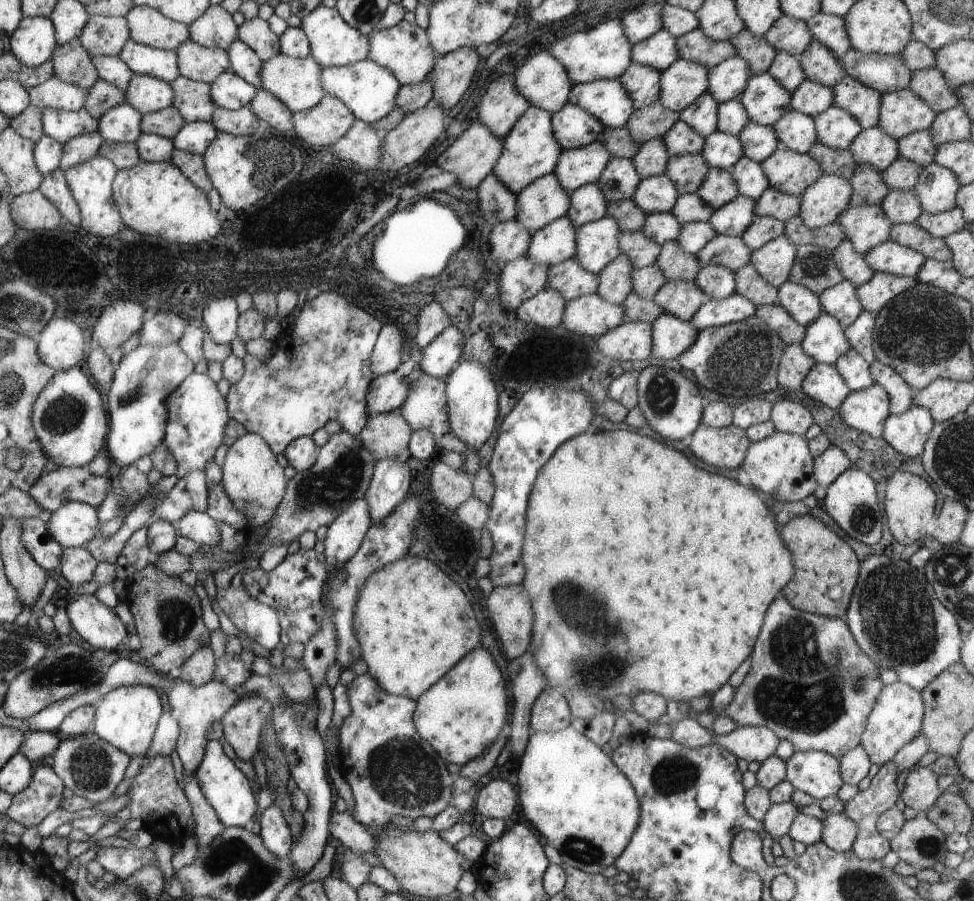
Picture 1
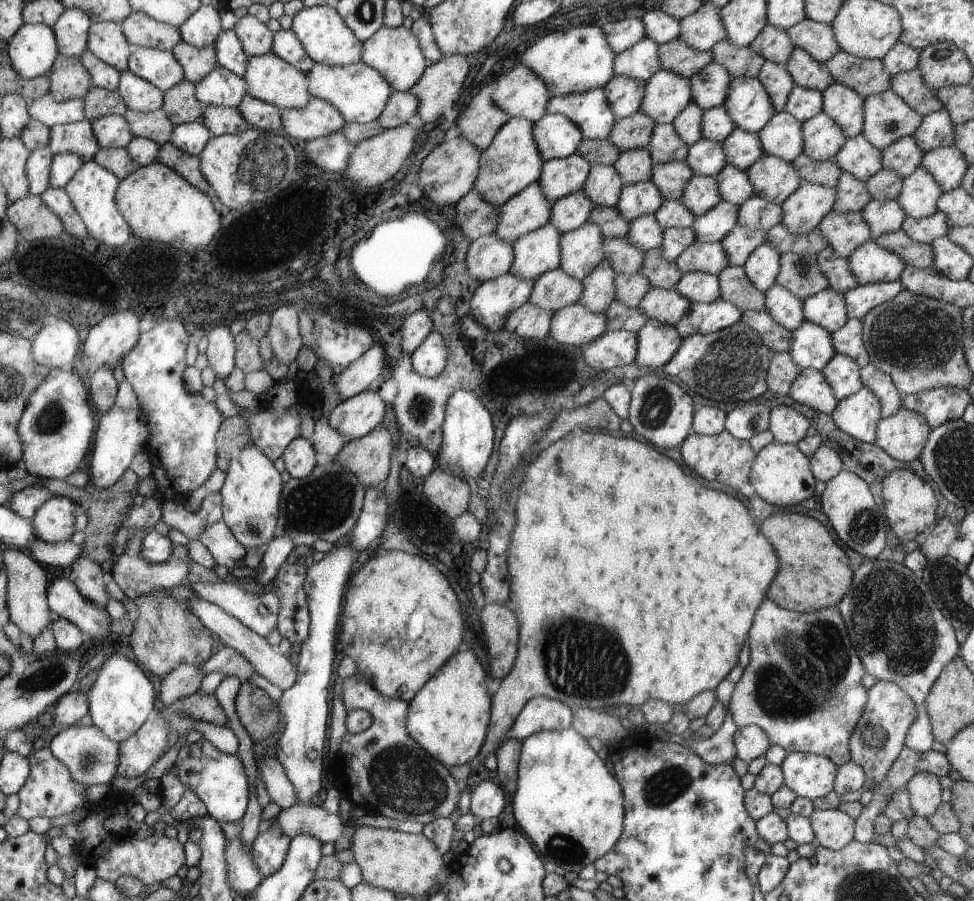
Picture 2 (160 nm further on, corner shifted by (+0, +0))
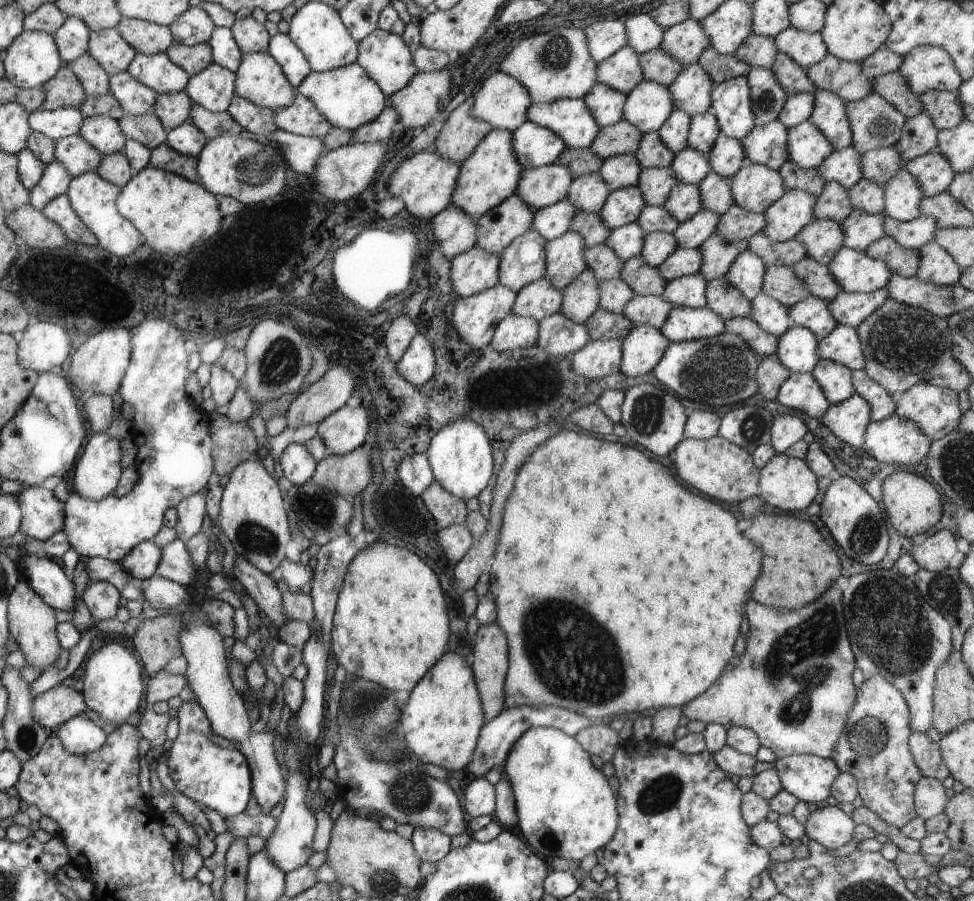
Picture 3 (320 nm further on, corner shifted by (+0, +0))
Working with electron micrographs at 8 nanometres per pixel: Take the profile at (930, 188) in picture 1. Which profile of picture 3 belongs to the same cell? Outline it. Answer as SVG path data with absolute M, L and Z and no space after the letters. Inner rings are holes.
M903 167L885 184L883 214L886 217L904 222L918 218L919 202L924 198L921 185L914 175Z

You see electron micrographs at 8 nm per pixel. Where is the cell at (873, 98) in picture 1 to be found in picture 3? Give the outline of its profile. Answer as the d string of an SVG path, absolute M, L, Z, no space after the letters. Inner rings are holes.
M818 90L814 96L814 111L810 114L809 122L832 142L834 151L851 146L852 128L846 116L846 100L828 90Z

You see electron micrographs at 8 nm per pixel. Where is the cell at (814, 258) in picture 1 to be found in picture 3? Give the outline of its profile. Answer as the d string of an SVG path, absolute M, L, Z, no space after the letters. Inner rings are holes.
M776 264L766 268L762 293L788 306L788 309L810 296L806 284L798 280L793 266L776 266Z

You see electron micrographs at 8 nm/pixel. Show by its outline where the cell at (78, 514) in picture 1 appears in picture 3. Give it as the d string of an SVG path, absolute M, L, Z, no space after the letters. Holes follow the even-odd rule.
M26 486L23 491L15 495L21 510L21 533L36 540L48 540L54 532L63 530L65 524L65 512L60 508L60 502L54 498L52 492L48 492L42 486Z

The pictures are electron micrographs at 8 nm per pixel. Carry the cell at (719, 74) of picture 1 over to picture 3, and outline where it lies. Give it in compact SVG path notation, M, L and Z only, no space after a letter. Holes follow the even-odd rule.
M699 63L687 65L669 85L674 98L674 109L684 110L694 117L705 114L713 106L714 78Z

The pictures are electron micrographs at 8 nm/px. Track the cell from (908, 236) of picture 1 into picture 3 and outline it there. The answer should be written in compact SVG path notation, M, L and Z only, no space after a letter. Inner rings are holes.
M886 235L870 244L865 253L874 260L885 262L892 273L906 278L915 276L920 260L917 250L902 248Z

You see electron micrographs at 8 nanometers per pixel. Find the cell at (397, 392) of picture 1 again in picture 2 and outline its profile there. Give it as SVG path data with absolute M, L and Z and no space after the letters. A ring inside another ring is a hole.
M364 390L340 402L326 416L336 432L352 441L377 428L387 419L388 412L388 404L380 391Z

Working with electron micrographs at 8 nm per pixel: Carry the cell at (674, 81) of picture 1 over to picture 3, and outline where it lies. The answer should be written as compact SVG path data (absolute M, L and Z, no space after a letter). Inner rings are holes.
M644 79L626 95L622 117L644 135L661 130L673 112L674 98L669 86Z

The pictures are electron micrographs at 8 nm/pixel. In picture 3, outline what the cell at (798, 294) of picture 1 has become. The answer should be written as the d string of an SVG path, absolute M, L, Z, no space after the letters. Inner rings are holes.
M761 293L752 300L752 314L749 318L752 318L762 330L780 337L793 327L788 310L788 306Z

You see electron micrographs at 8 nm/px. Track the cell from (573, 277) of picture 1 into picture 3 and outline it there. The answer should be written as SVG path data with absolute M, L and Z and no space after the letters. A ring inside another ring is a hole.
M544 278L518 291L518 298L514 302L512 313L516 316L537 319L538 323L541 323L544 318L558 313L564 301L563 290L554 288L552 282Z

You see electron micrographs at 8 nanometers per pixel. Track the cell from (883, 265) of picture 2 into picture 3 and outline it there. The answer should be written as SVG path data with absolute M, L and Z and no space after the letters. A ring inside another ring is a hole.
M845 247L827 266L830 275L848 293L871 293L885 288L892 274L885 262Z

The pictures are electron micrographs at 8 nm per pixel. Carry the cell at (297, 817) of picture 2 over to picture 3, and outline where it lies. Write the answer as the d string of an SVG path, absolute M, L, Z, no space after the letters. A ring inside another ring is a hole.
M260 813L258 816L248 816L247 814L238 814L234 818L225 818L228 830L232 832L235 838L247 838L249 836L258 836L264 840L272 836L276 830L278 819L270 814Z

